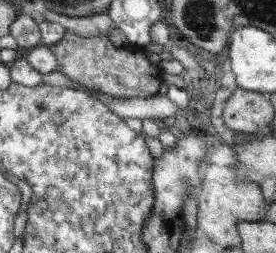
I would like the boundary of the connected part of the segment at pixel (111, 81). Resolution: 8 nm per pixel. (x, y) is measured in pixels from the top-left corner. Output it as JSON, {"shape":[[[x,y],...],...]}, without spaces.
{"shape":[[[66,31],[63,39],[49,47],[58,61],[58,71],[78,85],[102,91],[107,99],[133,99],[132,97],[154,97],[162,85],[162,71],[148,61],[142,51],[128,51],[114,47],[108,39],[96,36],[84,38]]]}

